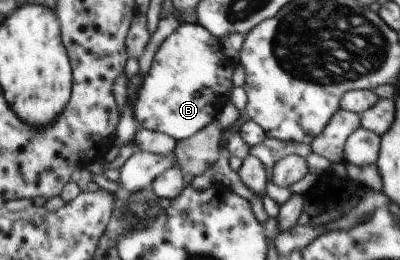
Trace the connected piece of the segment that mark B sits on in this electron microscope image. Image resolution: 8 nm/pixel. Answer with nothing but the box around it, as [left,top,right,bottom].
[134,23,235,139]

